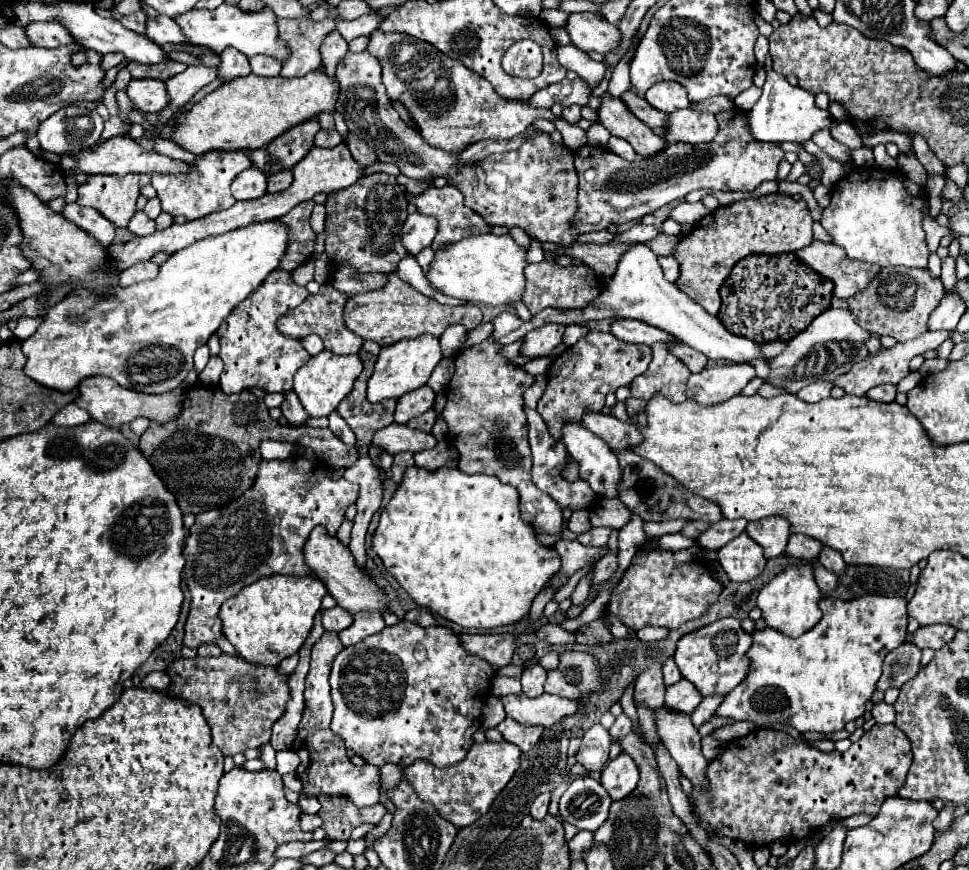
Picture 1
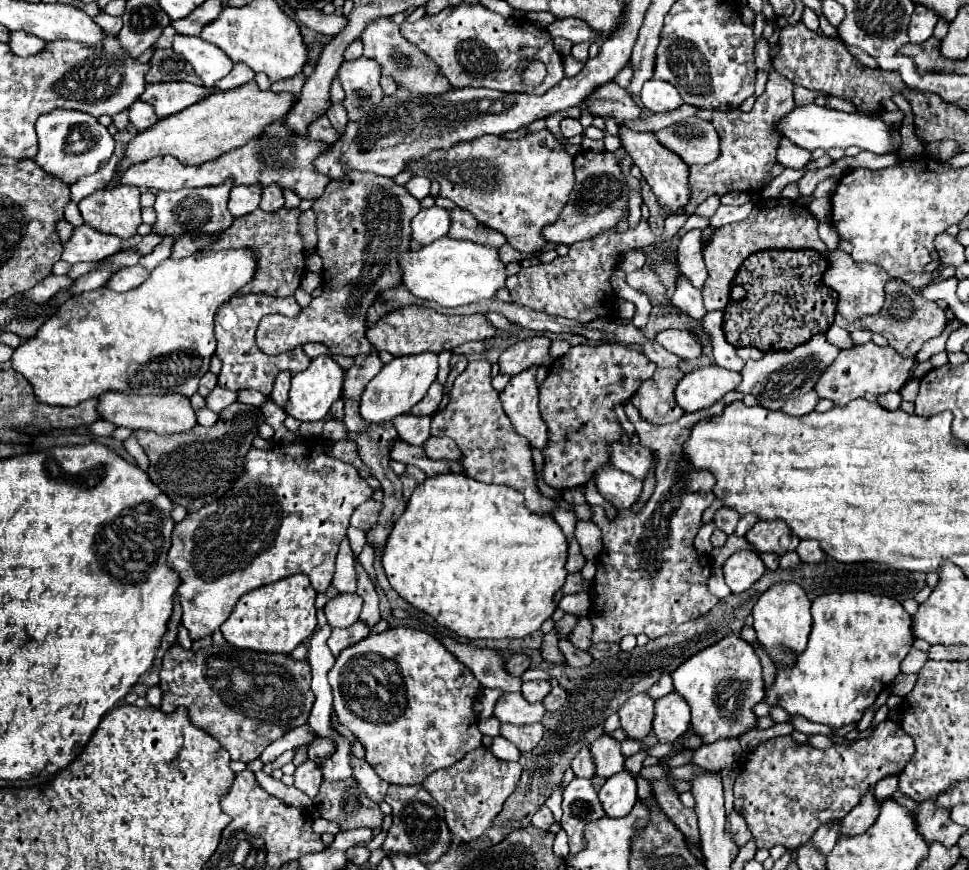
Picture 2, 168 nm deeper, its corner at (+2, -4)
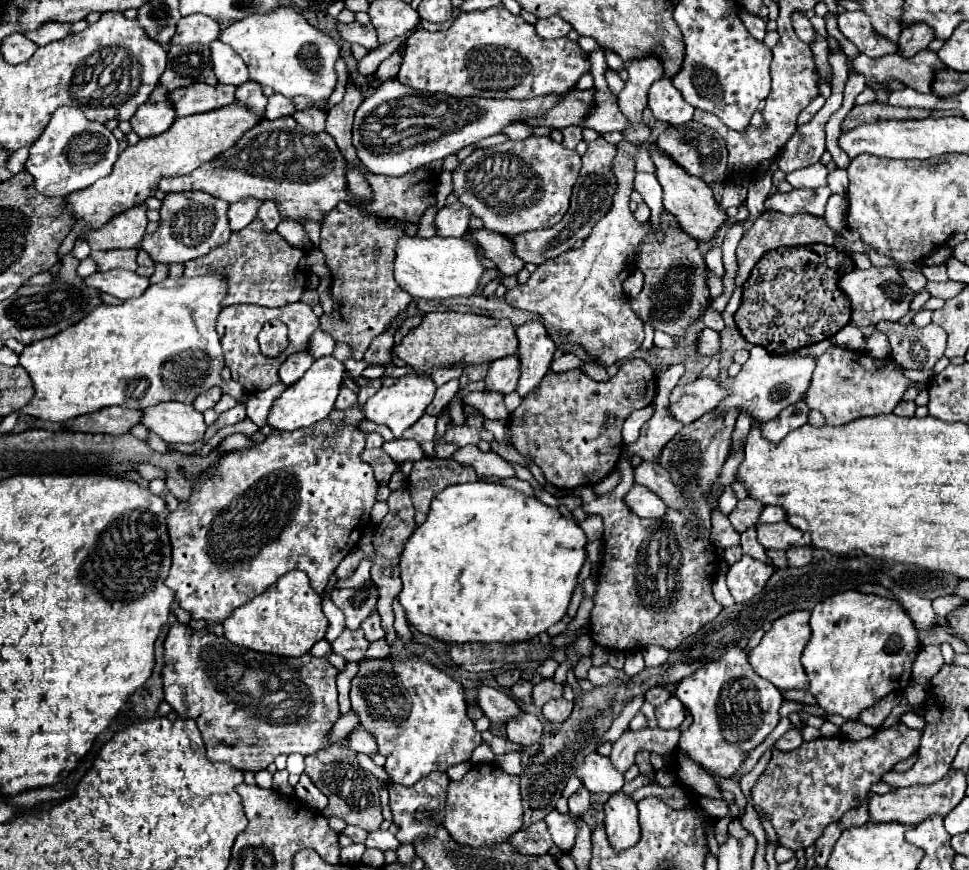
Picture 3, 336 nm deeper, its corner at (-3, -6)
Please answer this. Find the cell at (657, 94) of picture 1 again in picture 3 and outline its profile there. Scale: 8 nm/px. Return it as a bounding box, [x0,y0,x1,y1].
[648,78,694,126]

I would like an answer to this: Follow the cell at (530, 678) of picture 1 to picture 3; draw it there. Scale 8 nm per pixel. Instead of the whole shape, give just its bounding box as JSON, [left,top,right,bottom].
[532,680,564,706]

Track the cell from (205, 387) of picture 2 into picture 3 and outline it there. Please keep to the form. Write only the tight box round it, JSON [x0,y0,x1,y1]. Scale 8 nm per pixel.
[192,386,222,412]

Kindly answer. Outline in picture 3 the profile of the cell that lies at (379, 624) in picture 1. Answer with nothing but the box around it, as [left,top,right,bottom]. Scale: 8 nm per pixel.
[332,630,368,662]

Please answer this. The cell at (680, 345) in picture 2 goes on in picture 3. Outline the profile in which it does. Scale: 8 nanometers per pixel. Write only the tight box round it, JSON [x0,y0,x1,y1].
[698,328,720,356]

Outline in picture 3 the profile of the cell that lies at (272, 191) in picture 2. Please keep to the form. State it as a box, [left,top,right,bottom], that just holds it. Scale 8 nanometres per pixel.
[258,202,280,232]

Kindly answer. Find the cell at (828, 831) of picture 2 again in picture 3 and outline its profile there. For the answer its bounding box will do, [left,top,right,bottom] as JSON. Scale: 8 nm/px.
[840,800,868,828]

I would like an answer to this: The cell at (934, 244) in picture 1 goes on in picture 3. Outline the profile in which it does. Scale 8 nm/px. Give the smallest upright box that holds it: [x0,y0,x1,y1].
[901,270,927,293]

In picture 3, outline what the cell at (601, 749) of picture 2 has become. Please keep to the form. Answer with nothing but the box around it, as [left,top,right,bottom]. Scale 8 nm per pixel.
[576,752,624,794]

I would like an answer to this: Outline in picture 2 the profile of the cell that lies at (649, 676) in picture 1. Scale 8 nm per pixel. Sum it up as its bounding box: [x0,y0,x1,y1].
[619,692,655,740]

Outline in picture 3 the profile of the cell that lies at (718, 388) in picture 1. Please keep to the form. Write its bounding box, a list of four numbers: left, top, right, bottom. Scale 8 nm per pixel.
[668,378,728,424]

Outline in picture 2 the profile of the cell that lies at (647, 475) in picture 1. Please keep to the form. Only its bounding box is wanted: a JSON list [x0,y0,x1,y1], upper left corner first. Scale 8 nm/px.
[713,508,739,534]

